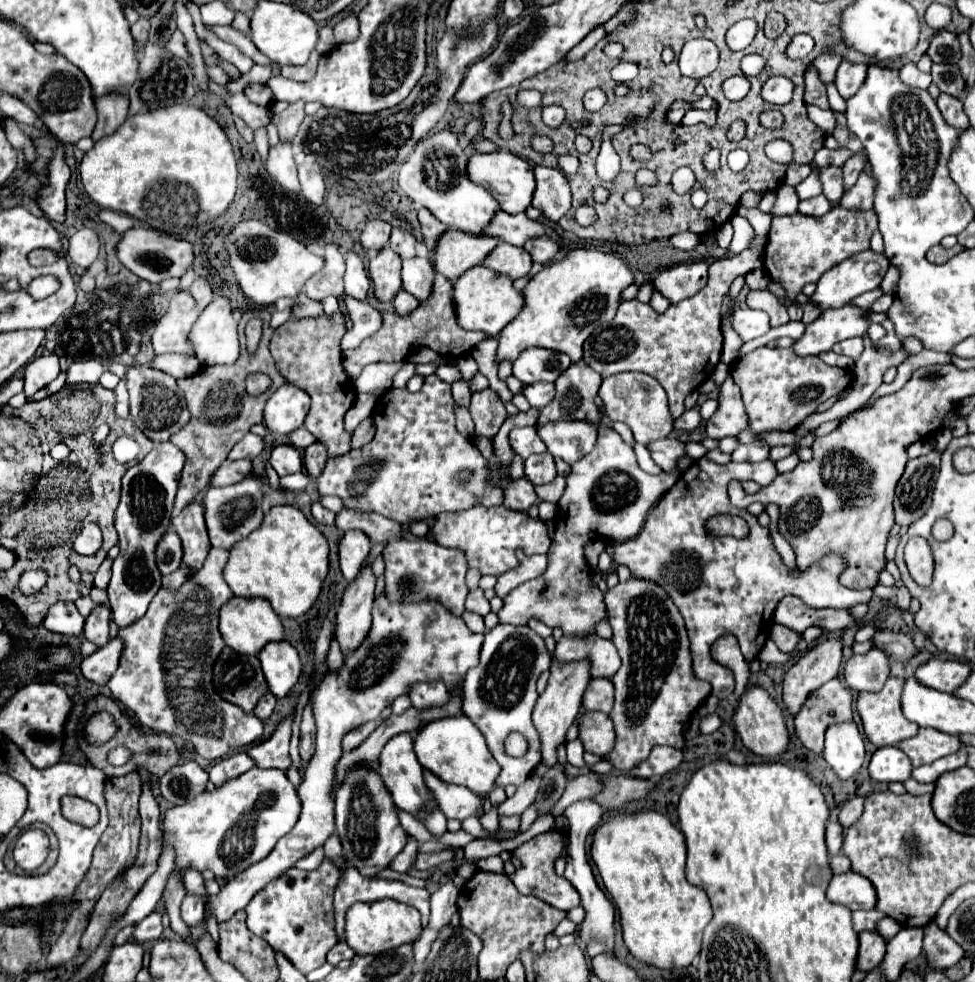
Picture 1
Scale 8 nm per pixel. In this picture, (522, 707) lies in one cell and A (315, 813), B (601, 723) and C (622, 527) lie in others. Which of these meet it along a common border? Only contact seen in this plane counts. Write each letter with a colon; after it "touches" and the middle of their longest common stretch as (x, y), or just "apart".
A: touches (474, 666)
B: apart
C: touches (513, 624)

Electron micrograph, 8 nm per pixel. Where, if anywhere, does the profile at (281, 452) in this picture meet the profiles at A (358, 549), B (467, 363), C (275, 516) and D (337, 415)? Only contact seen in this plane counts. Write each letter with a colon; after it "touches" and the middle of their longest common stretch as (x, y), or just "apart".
A: apart
B: apart
C: apart
D: apart

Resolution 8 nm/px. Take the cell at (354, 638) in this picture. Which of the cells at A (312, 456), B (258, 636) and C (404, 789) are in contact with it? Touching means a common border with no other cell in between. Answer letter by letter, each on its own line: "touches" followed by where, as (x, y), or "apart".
A: apart
B: apart
C: apart

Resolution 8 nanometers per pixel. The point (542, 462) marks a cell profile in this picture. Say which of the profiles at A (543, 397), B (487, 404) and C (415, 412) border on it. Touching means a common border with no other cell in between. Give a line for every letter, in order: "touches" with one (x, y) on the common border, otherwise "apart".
A: apart
B: apart
C: apart

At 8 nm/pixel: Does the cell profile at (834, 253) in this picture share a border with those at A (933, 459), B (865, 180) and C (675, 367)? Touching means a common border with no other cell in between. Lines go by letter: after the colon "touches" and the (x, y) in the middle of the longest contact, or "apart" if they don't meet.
A: apart
B: touches (854, 208)
C: touches (762, 256)

